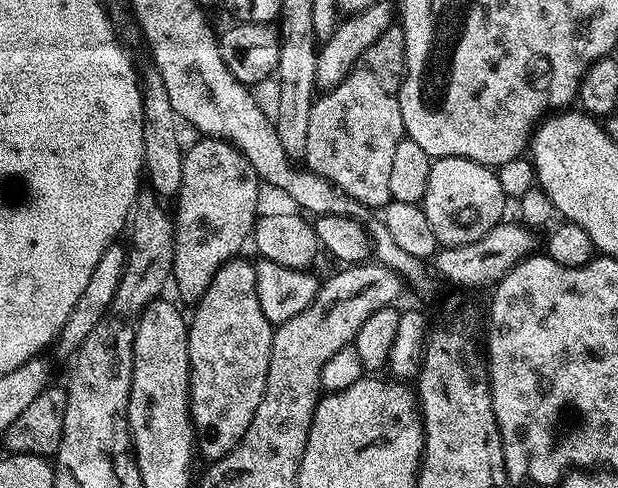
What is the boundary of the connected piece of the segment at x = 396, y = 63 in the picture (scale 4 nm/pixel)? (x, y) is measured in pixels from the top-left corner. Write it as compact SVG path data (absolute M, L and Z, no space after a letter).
M395 22L353 66L344 80L328 88L316 99L309 110L309 134L305 145L305 164L310 171L331 184L336 184L345 195L352 196L358 204L372 210L382 210L391 203L389 178L397 142L405 139L399 91L403 85L403 74L407 67L405 34L402 23Z

